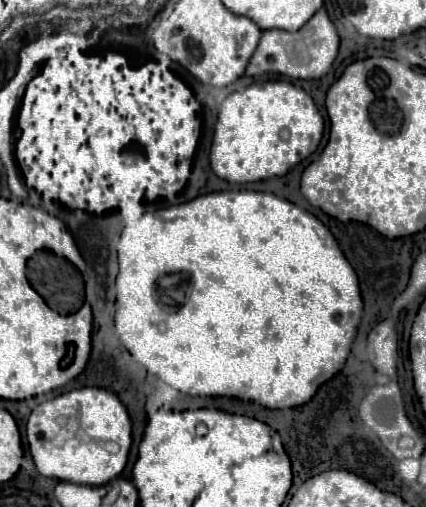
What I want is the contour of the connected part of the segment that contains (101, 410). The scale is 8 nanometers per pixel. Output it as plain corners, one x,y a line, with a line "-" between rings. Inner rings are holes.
81,387
37,405
27,421
27,441
41,475
81,485
105,485
127,463
131,421
115,393
99,387

